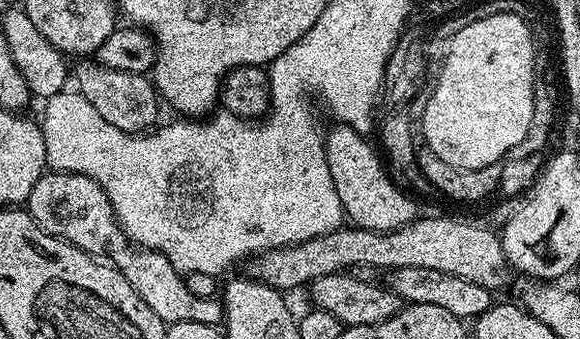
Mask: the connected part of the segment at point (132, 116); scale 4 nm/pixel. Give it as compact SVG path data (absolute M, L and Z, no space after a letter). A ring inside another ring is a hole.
M84 59L77 63L80 64L77 67L75 64L72 73L77 90L110 125L128 134L143 134L157 124L160 98L149 76L108 69L94 59Z

